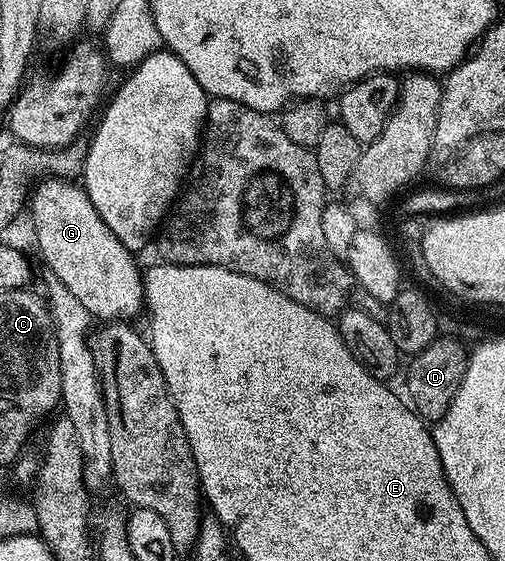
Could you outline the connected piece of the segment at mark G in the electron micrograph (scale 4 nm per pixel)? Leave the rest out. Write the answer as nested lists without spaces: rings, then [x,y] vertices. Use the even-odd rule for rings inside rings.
[[[43,178],[32,187],[31,197],[27,202],[28,213],[33,213],[33,234],[37,237],[37,250],[45,261],[45,270],[50,274],[59,276],[63,285],[69,289],[87,308],[87,312],[94,319],[101,320],[133,320],[140,312],[145,302],[145,283],[142,271],[137,271],[133,263],[134,255],[103,224],[99,212],[95,212],[95,204],[87,196],[87,192],[76,181],[61,178]]]

